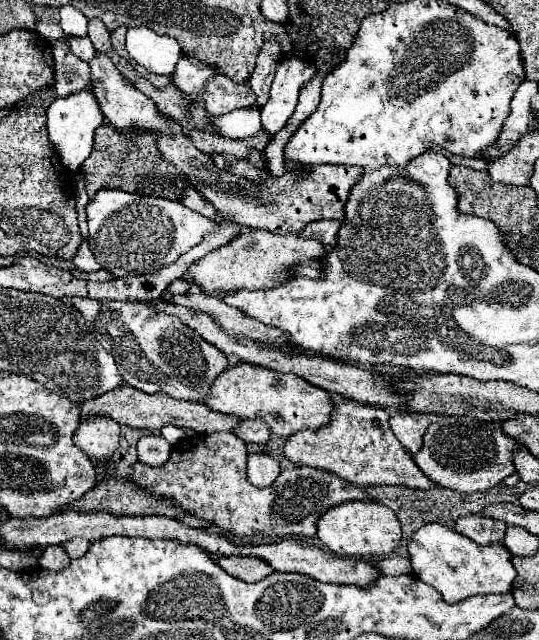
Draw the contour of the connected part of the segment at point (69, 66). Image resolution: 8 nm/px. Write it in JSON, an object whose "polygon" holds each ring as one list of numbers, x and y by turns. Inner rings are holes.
{"polygon":[[61,38,61,40,57,40,57,44,53,44,53,62,55,62,53,92,57,98,69,96,83,88,89,88,91,68,87,62,79,60,69,50,67,38]]}

